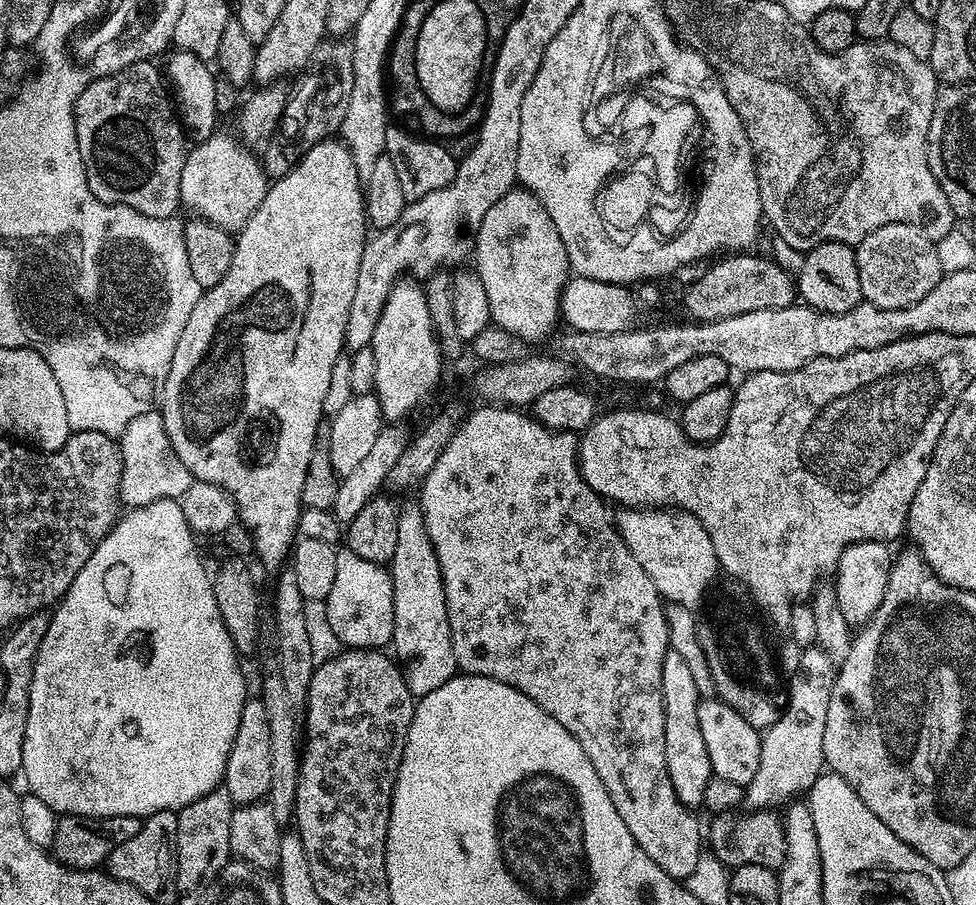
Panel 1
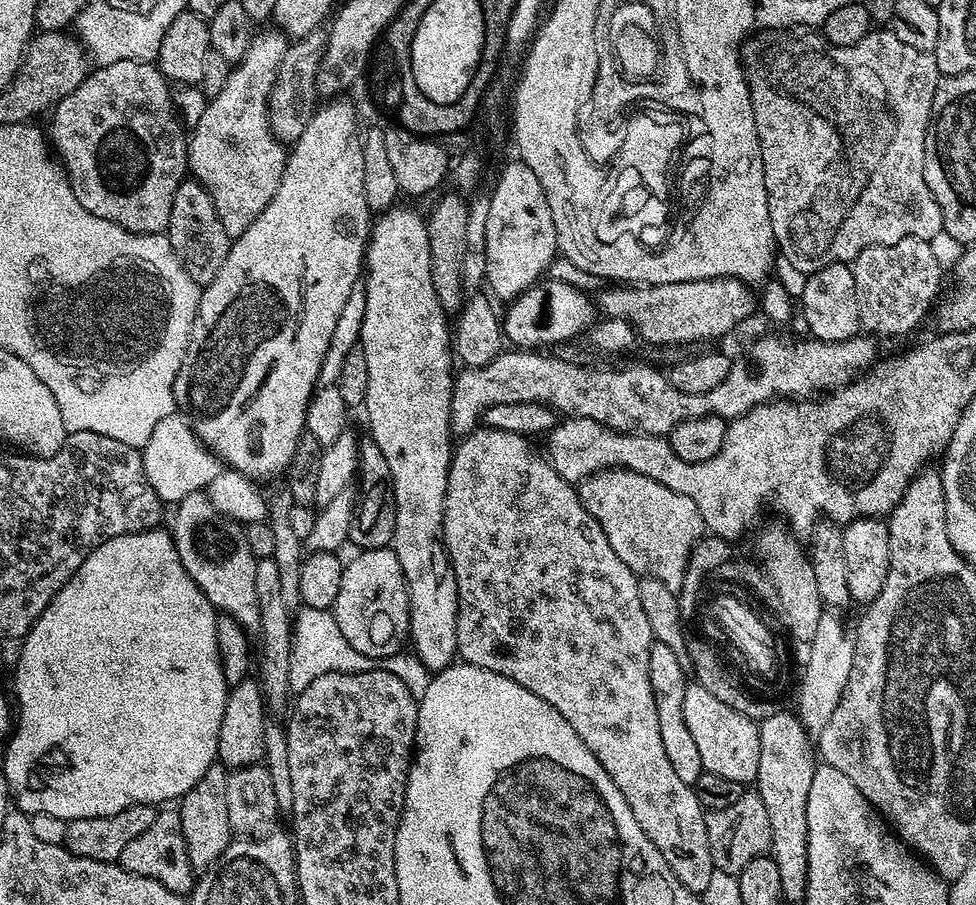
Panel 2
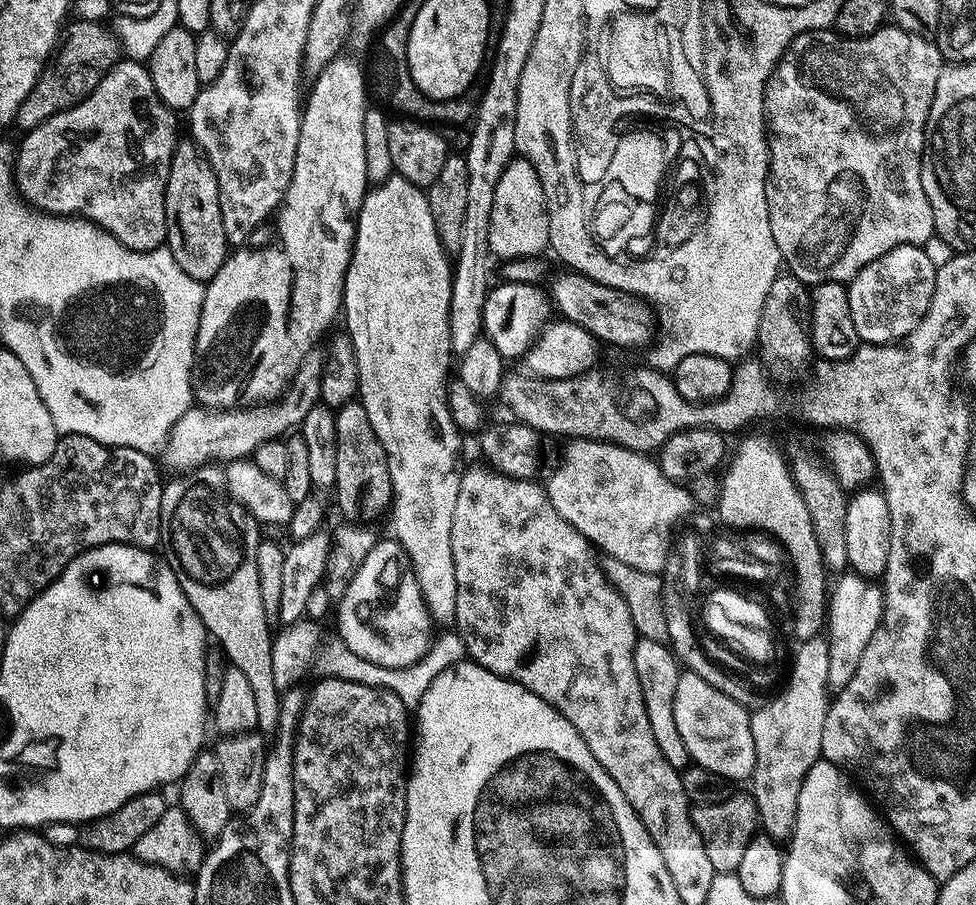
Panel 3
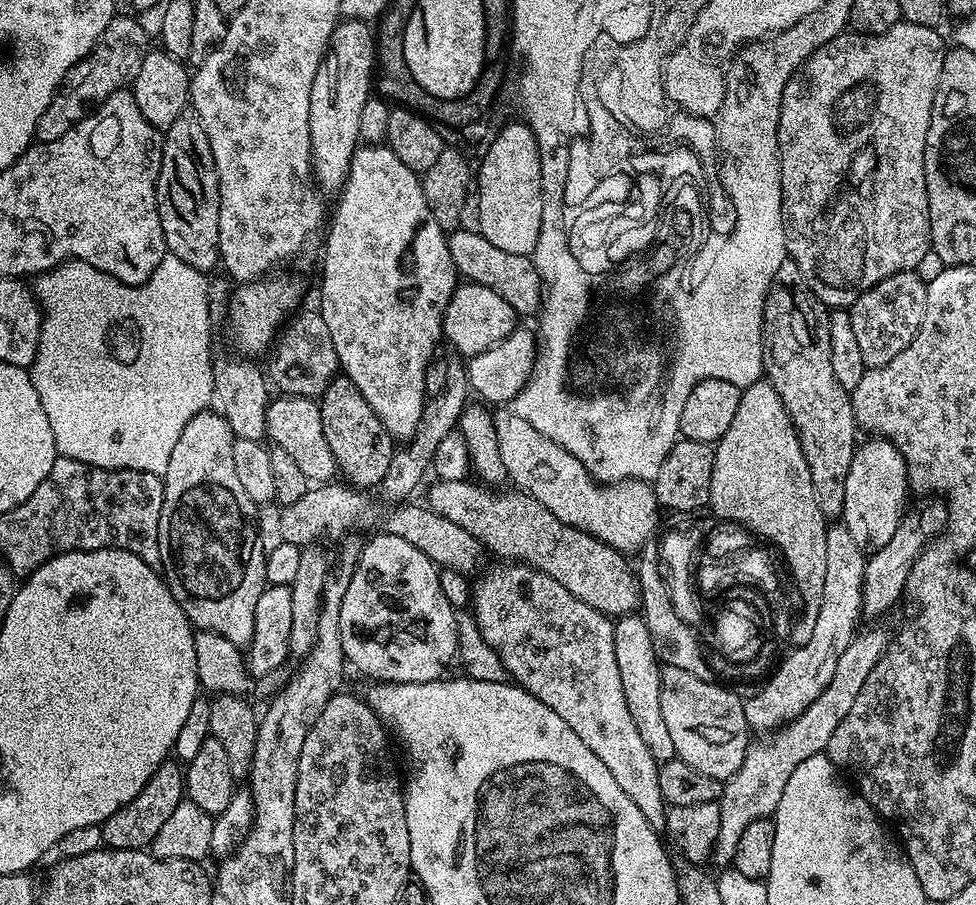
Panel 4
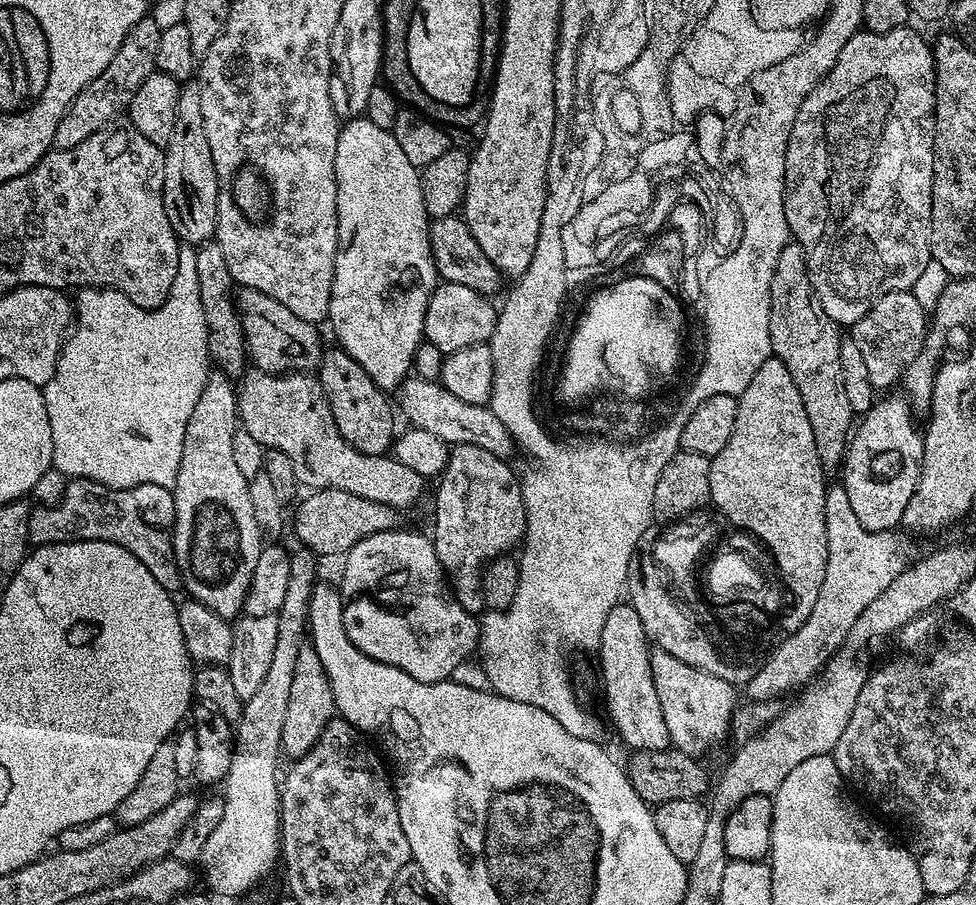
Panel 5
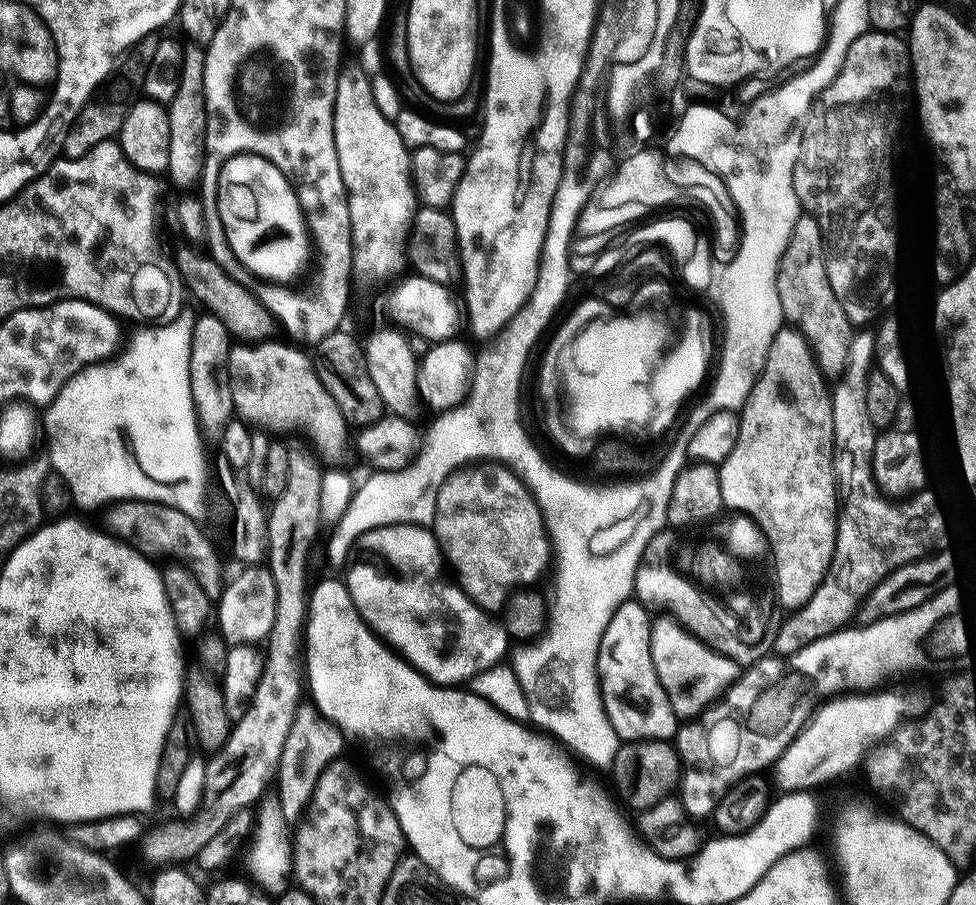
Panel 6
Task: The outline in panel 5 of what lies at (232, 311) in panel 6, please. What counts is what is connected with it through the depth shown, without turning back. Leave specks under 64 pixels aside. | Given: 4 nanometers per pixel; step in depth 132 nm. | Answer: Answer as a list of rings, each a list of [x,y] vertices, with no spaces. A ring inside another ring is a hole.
[[[241,287],[234,296],[236,311],[240,313],[240,325],[244,331],[244,347],[257,369],[262,372],[312,374],[319,369],[326,355],[325,345],[320,345],[320,328],[298,318],[294,310],[282,306],[274,298],[253,288]]]

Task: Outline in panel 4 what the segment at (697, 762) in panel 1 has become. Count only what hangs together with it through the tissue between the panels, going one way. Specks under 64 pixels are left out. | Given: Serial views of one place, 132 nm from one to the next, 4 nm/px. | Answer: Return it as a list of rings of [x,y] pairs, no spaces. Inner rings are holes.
[[[640,614],[619,617],[615,625],[614,656],[618,662],[618,674],[622,674],[622,691],[626,693],[626,706],[630,706],[630,718],[634,718],[642,742],[646,742],[657,762],[675,760],[674,741],[670,739],[670,729],[662,718],[662,665],[656,657],[654,642],[650,642],[650,630],[646,630],[646,622]]]

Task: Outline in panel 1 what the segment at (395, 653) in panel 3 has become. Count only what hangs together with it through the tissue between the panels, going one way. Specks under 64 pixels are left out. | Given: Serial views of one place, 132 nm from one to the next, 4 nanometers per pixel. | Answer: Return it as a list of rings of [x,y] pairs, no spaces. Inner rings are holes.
[[[347,550],[337,551],[336,556],[337,577],[334,578],[334,586],[326,599],[326,614],[330,618],[330,626],[334,626],[334,634],[338,634],[341,645],[349,649],[380,650],[391,645],[394,634],[394,590],[391,571],[385,565],[366,562],[366,558],[358,558],[358,554]]]

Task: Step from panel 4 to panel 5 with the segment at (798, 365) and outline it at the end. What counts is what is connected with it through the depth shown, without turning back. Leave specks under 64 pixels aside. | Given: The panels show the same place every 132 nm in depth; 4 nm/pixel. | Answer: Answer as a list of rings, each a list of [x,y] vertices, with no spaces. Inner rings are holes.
[[[795,242],[784,245],[778,254],[778,262],[772,279],[772,309],[770,310],[770,334],[775,359],[790,370],[790,376],[802,394],[814,440],[818,446],[818,458],[825,473],[839,469],[850,447],[848,431],[852,428],[854,413],[846,399],[846,386],[842,386],[842,362],[840,361],[841,329],[826,314],[817,298],[808,275],[808,256],[804,248]]]

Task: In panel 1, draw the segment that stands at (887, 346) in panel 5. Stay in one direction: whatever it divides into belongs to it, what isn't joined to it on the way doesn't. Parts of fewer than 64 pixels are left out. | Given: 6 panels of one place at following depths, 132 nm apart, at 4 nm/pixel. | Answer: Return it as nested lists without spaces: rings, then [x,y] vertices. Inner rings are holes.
[[[888,223],[855,245],[861,297],[880,309],[902,309],[921,301],[944,275],[935,241],[910,223]]]

